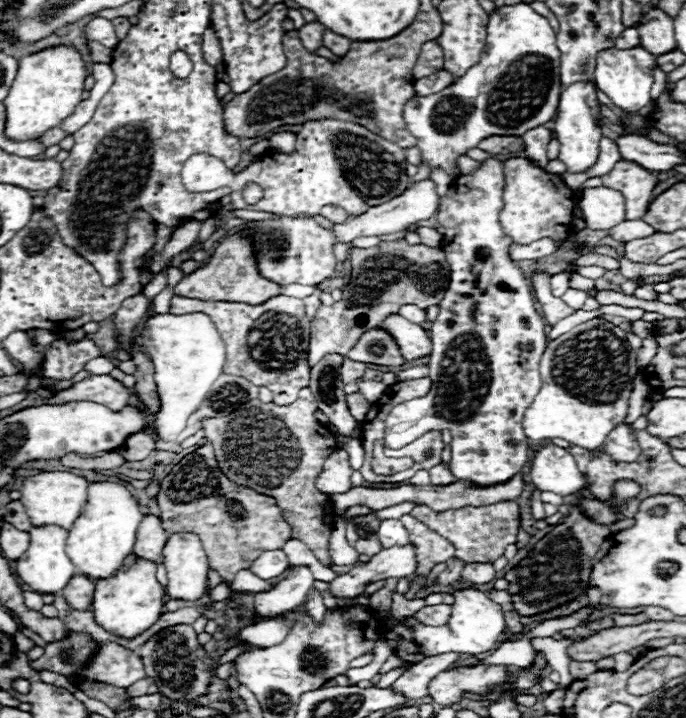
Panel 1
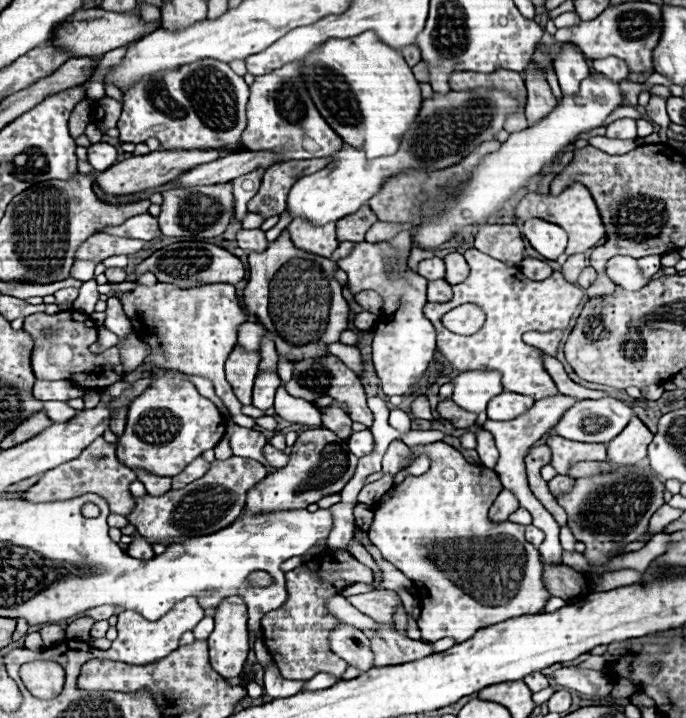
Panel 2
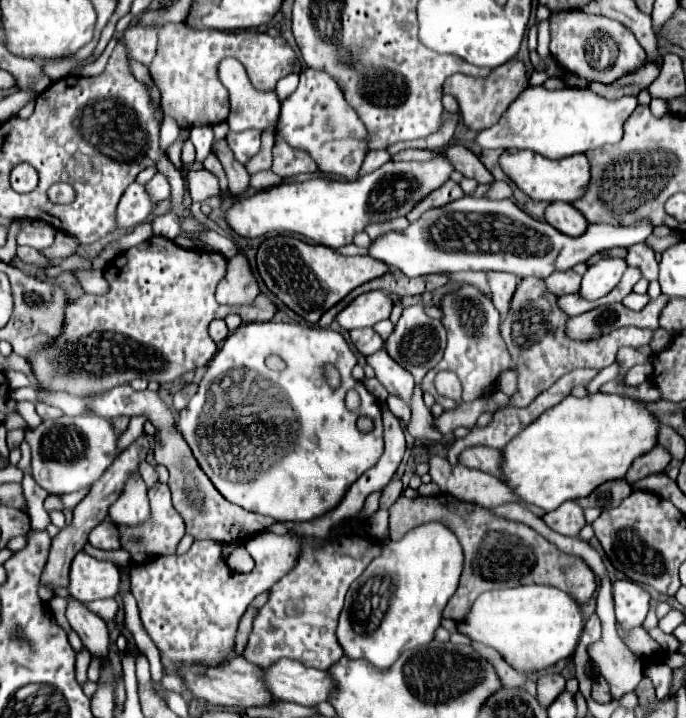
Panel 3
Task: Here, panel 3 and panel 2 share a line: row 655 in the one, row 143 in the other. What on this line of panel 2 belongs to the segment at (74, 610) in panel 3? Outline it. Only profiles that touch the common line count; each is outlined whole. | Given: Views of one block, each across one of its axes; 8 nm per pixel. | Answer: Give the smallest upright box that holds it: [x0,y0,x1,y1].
[88,142,116,172]

